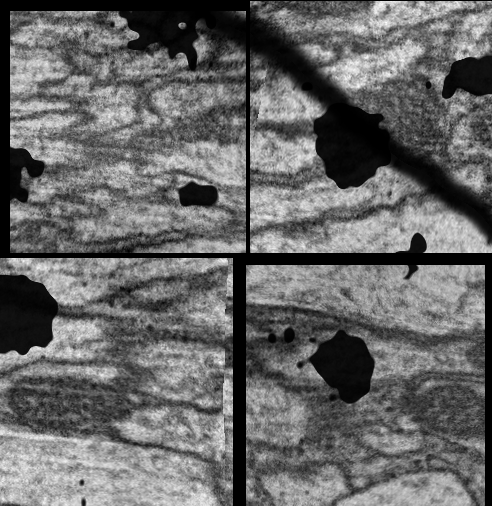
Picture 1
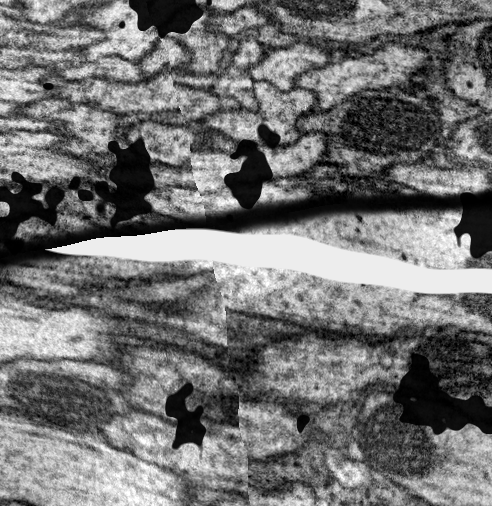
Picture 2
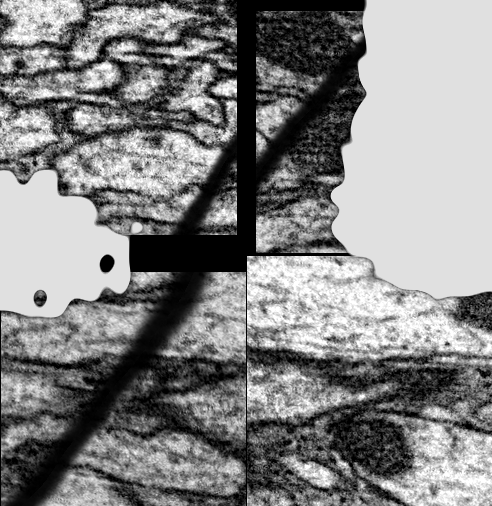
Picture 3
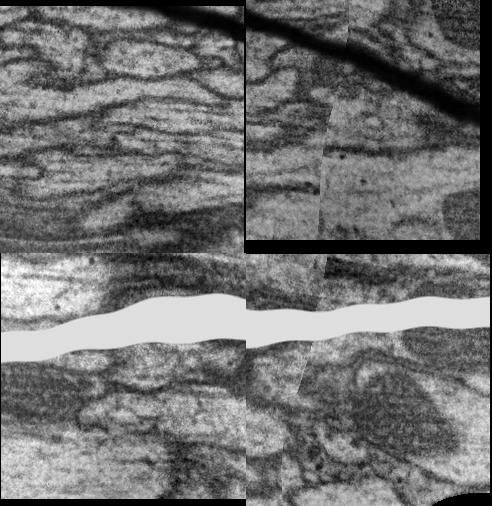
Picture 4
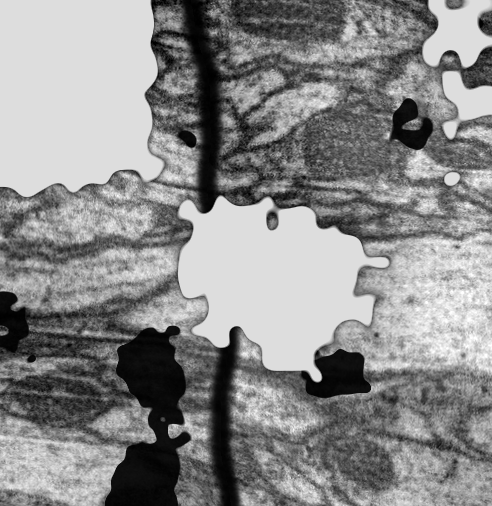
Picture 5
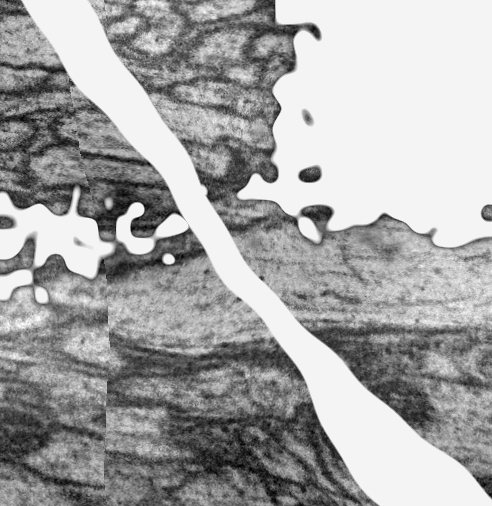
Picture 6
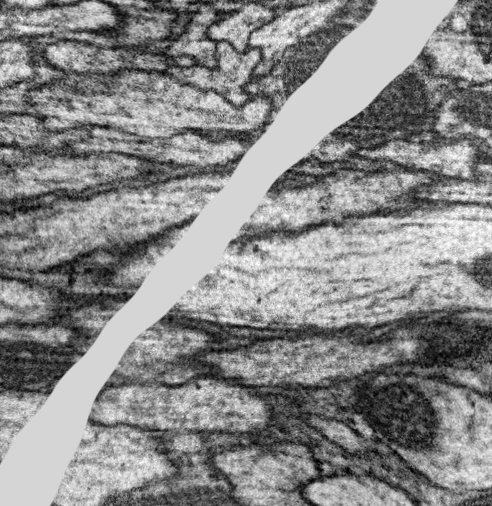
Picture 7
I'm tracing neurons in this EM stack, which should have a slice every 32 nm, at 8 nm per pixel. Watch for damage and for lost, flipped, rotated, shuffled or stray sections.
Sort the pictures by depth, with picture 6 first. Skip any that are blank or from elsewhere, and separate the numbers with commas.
6, 5, 3, 7, 1, 2, 4

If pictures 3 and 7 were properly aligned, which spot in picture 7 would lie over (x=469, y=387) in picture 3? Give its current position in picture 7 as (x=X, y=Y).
(x=486, y=346)

